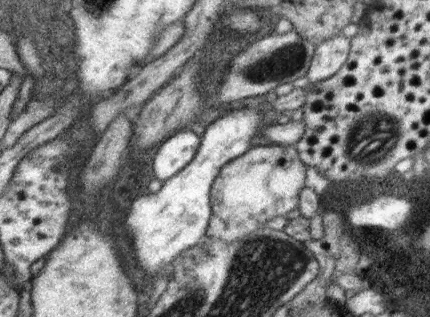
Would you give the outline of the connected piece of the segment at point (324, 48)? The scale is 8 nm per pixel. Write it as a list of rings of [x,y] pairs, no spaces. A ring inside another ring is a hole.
[[[339,34],[316,45],[309,70],[305,74],[311,83],[331,78],[346,63],[351,41],[351,38]]]

